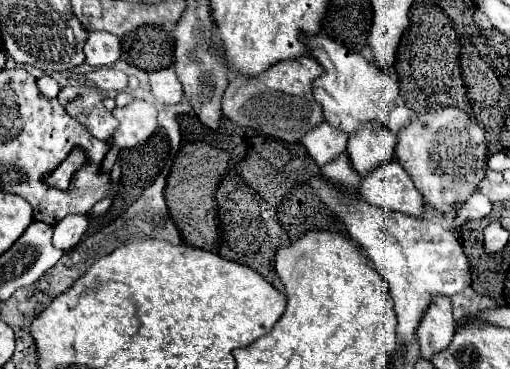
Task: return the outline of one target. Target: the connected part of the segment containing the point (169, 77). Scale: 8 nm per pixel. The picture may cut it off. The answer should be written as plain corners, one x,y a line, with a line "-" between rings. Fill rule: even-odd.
173,68
151,72
149,84
151,84
151,92
153,92
155,100
161,104
179,104
183,98
183,88
181,88

